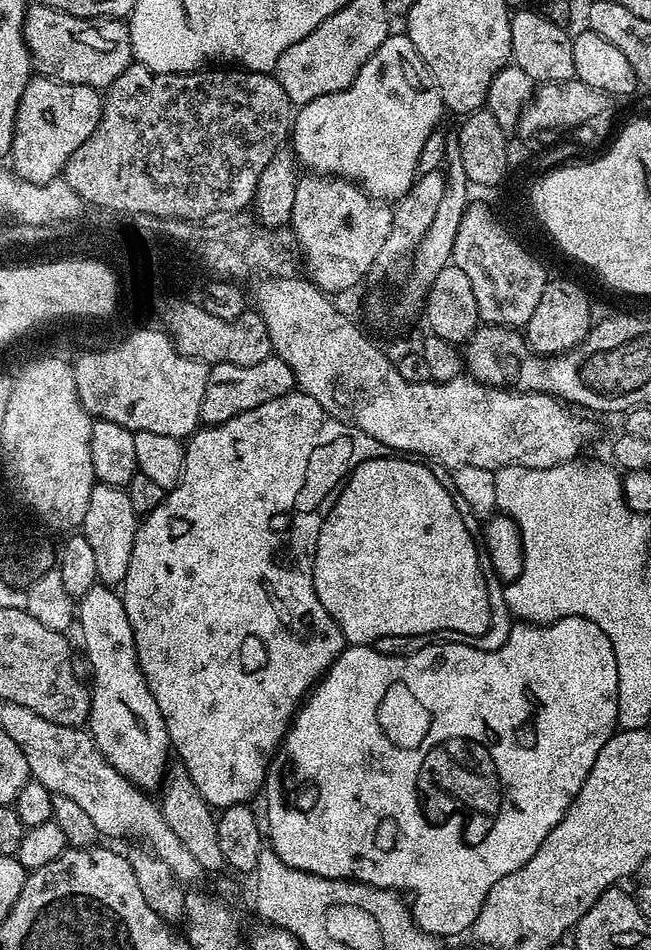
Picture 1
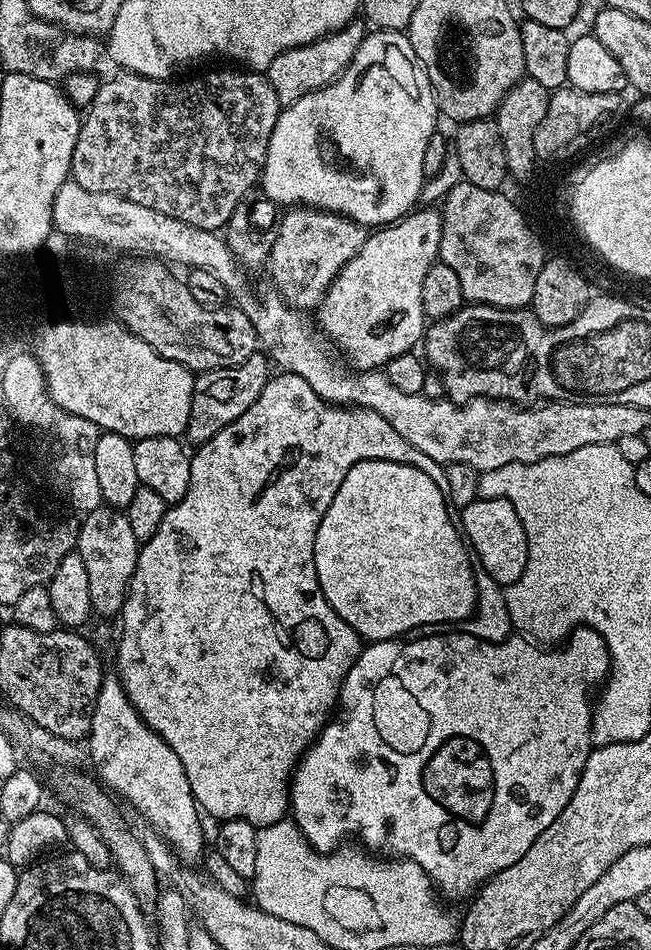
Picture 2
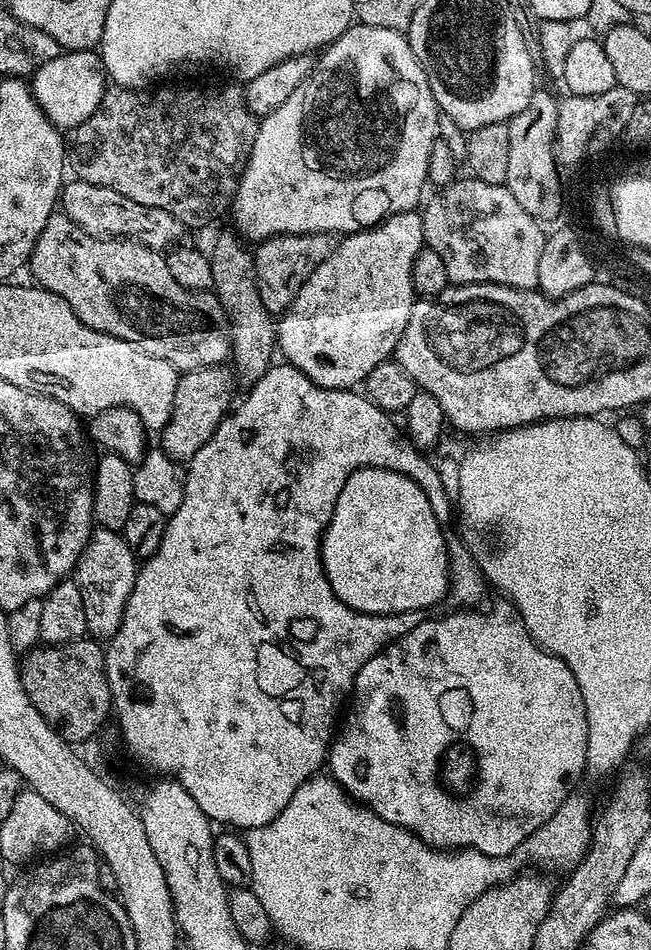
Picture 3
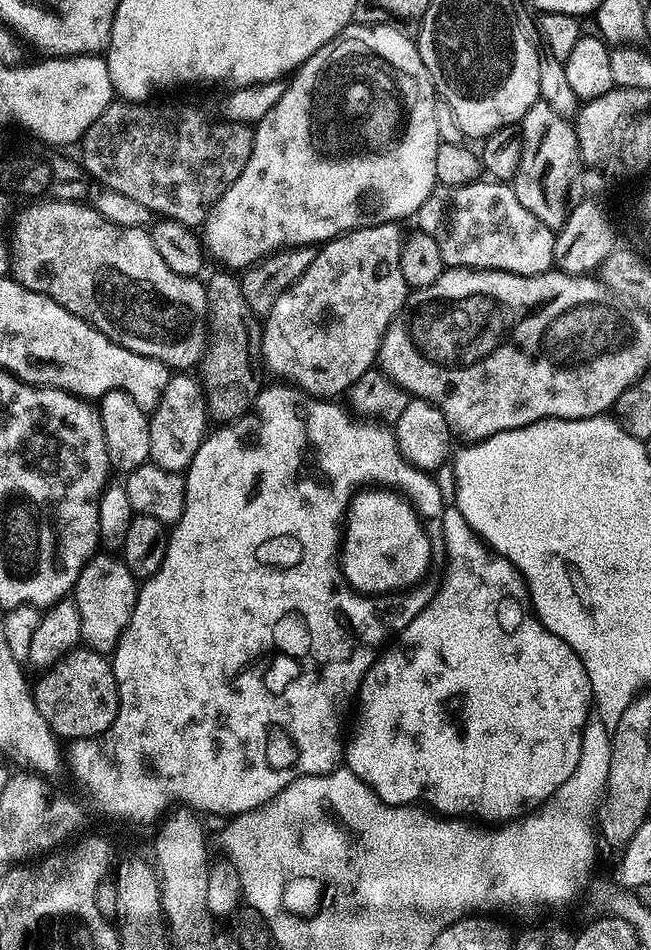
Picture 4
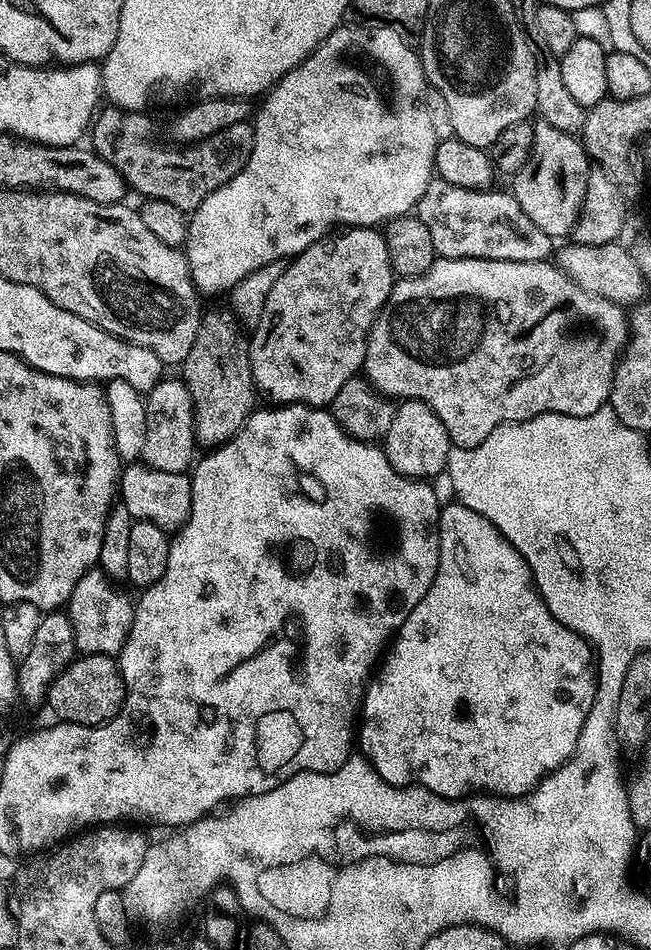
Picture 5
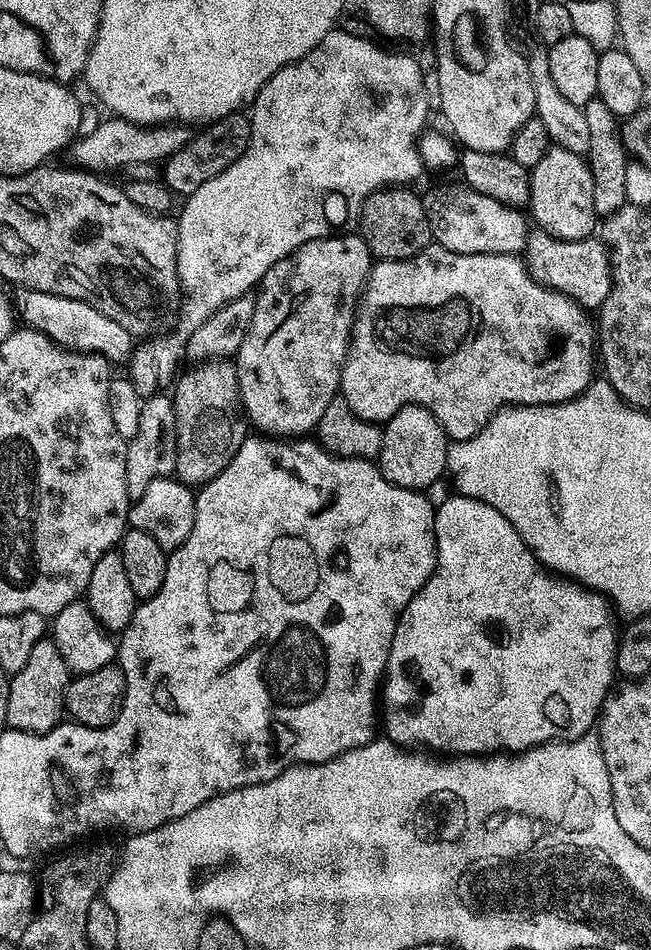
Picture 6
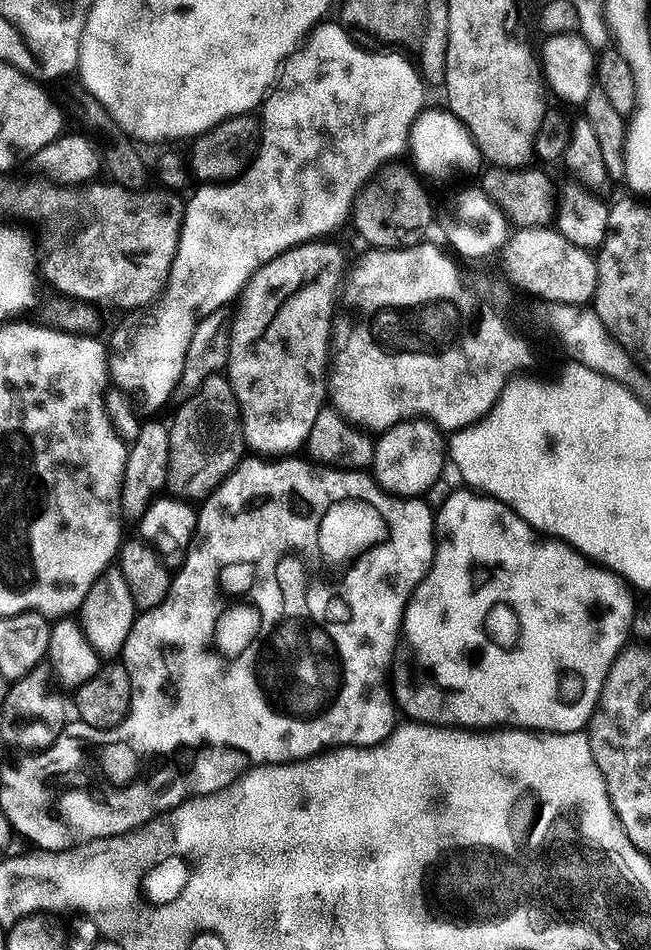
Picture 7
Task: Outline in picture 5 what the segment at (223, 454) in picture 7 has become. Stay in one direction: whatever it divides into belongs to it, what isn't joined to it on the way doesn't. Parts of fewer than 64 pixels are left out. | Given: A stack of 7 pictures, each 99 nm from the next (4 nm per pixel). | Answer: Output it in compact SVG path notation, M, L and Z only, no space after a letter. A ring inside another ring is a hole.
M205 311L201 315L194 346L190 346L190 354L186 354L182 365L182 379L192 399L196 443L201 449L215 450L234 438L257 407L258 393L252 380L249 343L249 337L229 311Z

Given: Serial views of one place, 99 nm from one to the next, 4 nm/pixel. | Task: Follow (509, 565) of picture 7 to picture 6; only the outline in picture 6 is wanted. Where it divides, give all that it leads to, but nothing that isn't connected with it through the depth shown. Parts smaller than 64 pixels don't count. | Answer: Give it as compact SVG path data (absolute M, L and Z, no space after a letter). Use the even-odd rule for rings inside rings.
M449 495L442 506L435 508L434 534L436 535L436 570L430 579L410 598L402 610L392 638L388 667L382 677L382 732L396 746L402 744L421 744L436 752L454 753L460 758L480 758L485 754L519 754L539 744L558 740L575 740L586 732L593 731L605 700L613 691L612 676L617 675L616 650L618 647L618 628L612 621L613 609L609 603L590 590L579 585L563 582L549 572L528 547L523 538L486 502L478 502L469 496Z

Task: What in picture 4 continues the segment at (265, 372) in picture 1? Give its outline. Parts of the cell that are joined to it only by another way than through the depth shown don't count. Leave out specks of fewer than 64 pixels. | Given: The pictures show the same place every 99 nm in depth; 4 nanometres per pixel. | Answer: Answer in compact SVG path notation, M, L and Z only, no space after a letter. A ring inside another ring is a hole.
M192 374L169 375L166 390L162 398L152 409L150 422L150 450L148 460L162 470L183 473L194 458L198 446L204 441L206 429L210 424L208 403L204 401L204 389L200 381Z

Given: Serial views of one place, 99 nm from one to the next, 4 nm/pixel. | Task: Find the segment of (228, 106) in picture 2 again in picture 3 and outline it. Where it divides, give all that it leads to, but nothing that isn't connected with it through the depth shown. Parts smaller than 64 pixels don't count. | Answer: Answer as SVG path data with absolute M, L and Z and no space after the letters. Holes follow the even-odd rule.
M231 83L224 84L221 88L160 88L157 92L119 86L105 87L98 110L94 110L94 114L90 114L90 118L86 118L86 122L82 122L79 128L75 129L76 141L73 144L71 141L70 144L71 151L72 148L76 151L75 175L91 184L101 184L110 190L118 190L118 194L126 194L126 198L134 198L134 202L142 202L142 206L166 210L189 229L206 227L211 220L218 219L224 211L225 215L233 207L240 179L244 177L248 159L254 150L254 138L260 129L260 120L248 108L244 97L245 89L239 83Z

